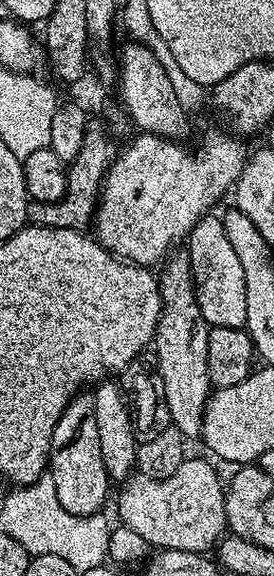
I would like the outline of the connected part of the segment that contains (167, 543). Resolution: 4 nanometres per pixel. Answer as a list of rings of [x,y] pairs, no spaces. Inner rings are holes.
[[[187,457],[168,479],[139,475],[126,480],[119,491],[118,522],[145,537],[147,544],[155,549],[210,552],[210,547],[212,550],[228,530],[225,483],[215,472],[216,464],[211,463]]]

